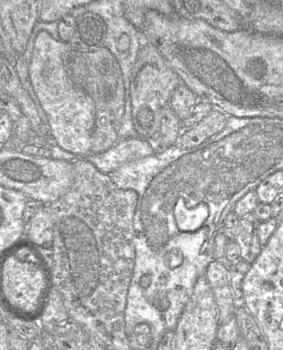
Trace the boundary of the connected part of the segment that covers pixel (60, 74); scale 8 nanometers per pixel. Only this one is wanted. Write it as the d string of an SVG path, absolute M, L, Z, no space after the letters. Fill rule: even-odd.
M46 31L38 32L28 65L29 78L46 114L50 138L65 151L85 157L91 153L92 148L95 104L91 96L77 87L69 77L67 55L70 51L69 43L53 39Z

